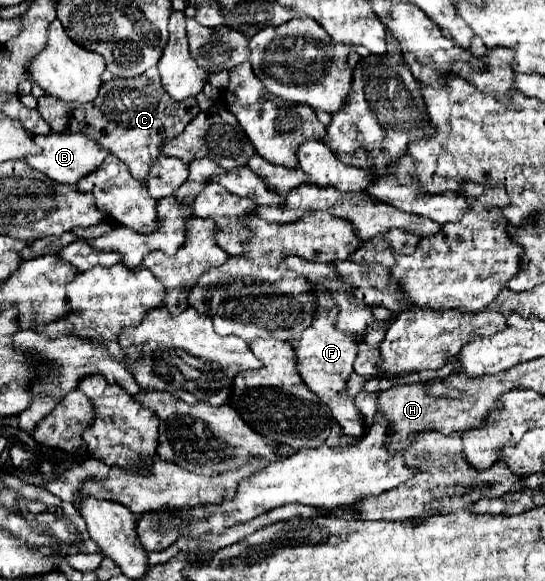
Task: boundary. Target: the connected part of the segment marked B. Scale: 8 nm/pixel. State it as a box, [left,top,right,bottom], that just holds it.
[25,133,109,185]

